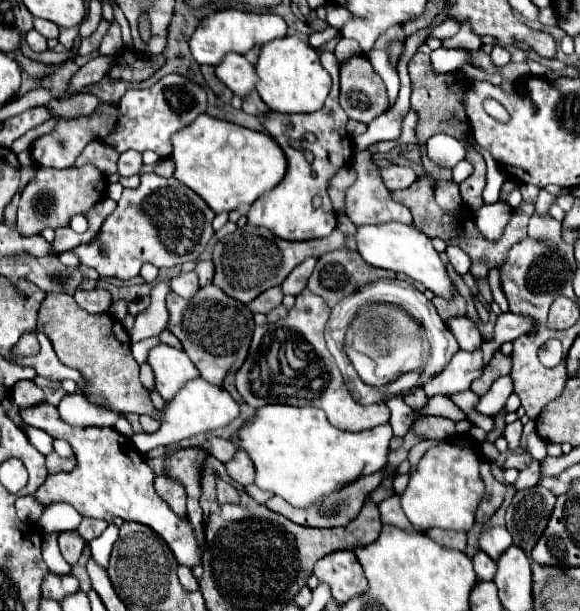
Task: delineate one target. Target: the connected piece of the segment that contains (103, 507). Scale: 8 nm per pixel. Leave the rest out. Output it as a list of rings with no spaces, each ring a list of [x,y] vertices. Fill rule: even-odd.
[[[49,403],[21,409],[21,419],[31,427],[47,431],[55,439],[67,441],[77,457],[77,467],[73,471],[48,475],[45,483],[35,491],[35,497],[43,505],[63,501],[73,505],[79,513],[103,519],[107,523],[113,523],[115,517],[121,517],[125,521],[139,521],[143,525],[149,525],[155,533],[159,533],[167,541],[179,565],[185,565],[189,569],[201,565],[201,545],[197,541],[191,521],[187,517],[177,517],[177,513],[173,513],[173,509],[165,505],[163,497],[159,497],[153,485],[155,471],[147,465],[145,457],[137,453],[137,449],[133,449],[131,439],[117,435],[113,427],[93,427],[93,429],[73,427],[65,423],[59,417],[57,409]],[[95,437],[97,443],[91,445]]]

